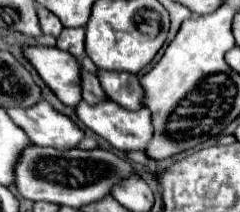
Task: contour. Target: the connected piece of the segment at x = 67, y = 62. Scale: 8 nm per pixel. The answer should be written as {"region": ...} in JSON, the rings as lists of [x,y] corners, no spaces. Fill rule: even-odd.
{"region":[[[24,47],[24,55],[64,105],[76,107],[82,101],[78,59],[58,47]]]}

